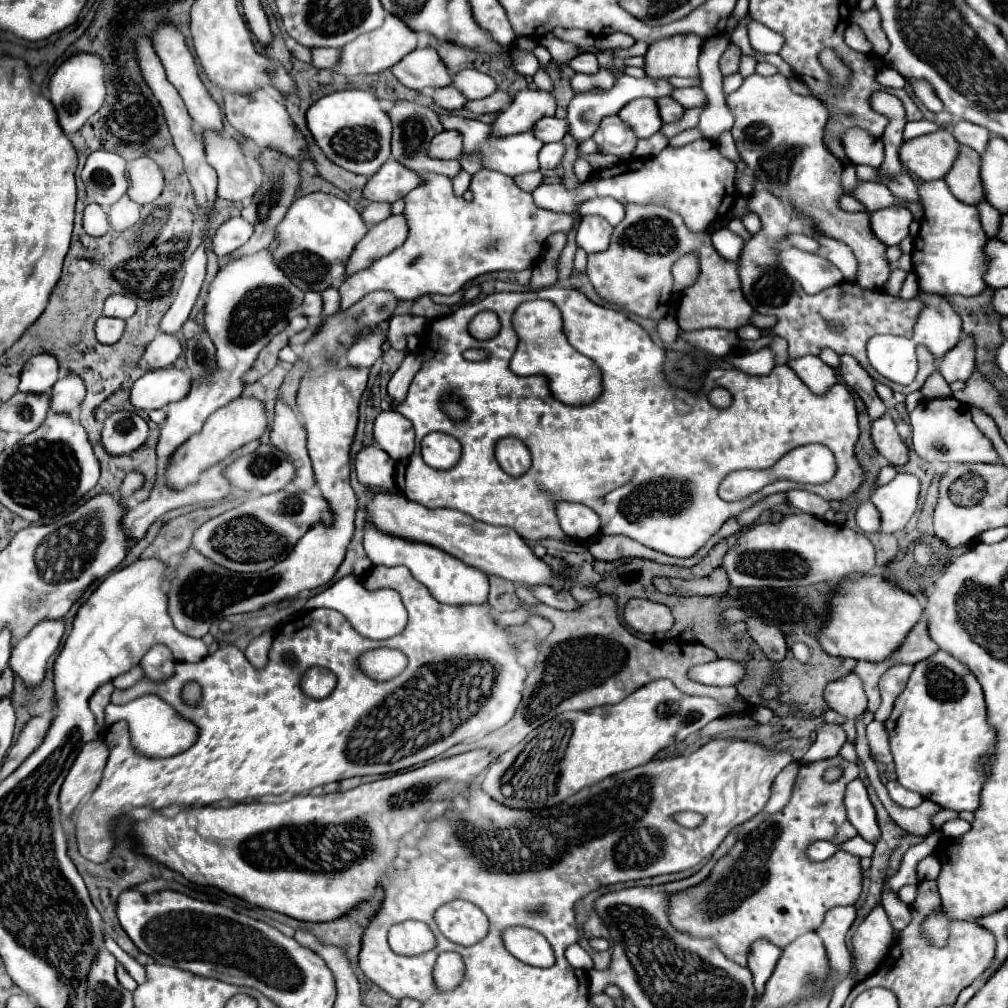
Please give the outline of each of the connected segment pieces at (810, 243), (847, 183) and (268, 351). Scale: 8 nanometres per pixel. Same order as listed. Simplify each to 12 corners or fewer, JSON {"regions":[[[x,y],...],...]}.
{"regions":[[[792,233],[786,237],[790,247],[818,253],[818,241],[804,235]],[[850,165],[844,169],[841,183],[844,193],[852,195],[858,179]],[[282,331],[260,351],[244,385],[258,381],[276,365],[278,351],[288,343]]]}

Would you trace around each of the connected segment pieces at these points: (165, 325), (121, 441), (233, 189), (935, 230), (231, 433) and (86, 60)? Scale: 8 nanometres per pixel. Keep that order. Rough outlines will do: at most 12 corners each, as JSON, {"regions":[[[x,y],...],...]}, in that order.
{"regions":[[[202,243],[186,263],[186,275],[160,323],[178,333],[198,299],[206,275]],[[130,411],[104,421],[102,445],[126,455],[144,445],[148,423]],[[202,133],[218,197],[246,201],[258,185],[234,139]],[[920,181],[918,285],[978,295],[988,241],[976,207]],[[256,397],[210,415],[166,469],[178,491],[200,471],[260,439],[268,425]],[[70,57],[48,83],[62,131],[104,103],[104,61]]]}

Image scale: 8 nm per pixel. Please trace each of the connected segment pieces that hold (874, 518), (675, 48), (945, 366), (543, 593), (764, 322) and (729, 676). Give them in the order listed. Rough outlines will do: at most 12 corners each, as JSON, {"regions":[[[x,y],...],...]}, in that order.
{"regions":[[[870,501],[856,509],[856,523],[864,533],[876,533],[880,513]],[[672,35],[648,45],[648,77],[698,77],[704,39]],[[962,337],[938,371],[946,383],[974,373],[972,343]],[[524,585],[538,601],[576,611],[582,605],[570,591],[556,591],[548,585]],[[754,312],[751,324],[760,329],[776,325],[776,317]],[[716,659],[688,677],[702,685],[736,685],[744,663]]]}

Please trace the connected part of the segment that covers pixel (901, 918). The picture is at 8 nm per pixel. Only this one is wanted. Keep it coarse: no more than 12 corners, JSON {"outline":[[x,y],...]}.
{"outline":[[884,877],[882,905],[892,927],[902,931],[912,919],[910,907],[890,891]]}

